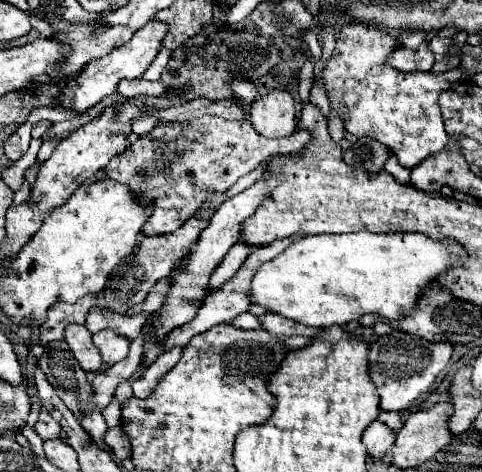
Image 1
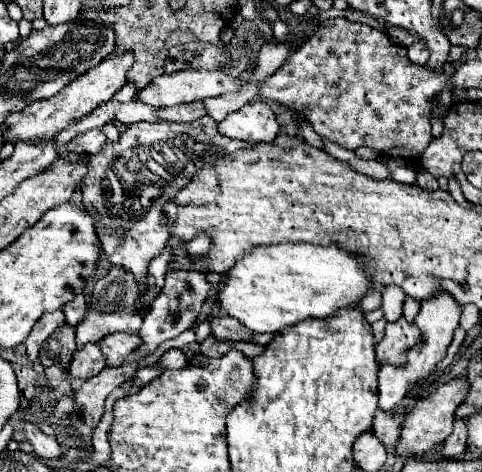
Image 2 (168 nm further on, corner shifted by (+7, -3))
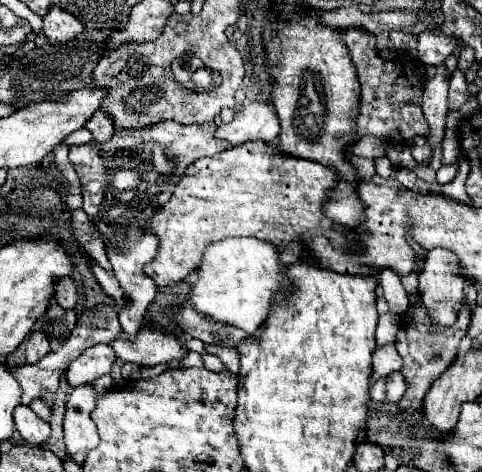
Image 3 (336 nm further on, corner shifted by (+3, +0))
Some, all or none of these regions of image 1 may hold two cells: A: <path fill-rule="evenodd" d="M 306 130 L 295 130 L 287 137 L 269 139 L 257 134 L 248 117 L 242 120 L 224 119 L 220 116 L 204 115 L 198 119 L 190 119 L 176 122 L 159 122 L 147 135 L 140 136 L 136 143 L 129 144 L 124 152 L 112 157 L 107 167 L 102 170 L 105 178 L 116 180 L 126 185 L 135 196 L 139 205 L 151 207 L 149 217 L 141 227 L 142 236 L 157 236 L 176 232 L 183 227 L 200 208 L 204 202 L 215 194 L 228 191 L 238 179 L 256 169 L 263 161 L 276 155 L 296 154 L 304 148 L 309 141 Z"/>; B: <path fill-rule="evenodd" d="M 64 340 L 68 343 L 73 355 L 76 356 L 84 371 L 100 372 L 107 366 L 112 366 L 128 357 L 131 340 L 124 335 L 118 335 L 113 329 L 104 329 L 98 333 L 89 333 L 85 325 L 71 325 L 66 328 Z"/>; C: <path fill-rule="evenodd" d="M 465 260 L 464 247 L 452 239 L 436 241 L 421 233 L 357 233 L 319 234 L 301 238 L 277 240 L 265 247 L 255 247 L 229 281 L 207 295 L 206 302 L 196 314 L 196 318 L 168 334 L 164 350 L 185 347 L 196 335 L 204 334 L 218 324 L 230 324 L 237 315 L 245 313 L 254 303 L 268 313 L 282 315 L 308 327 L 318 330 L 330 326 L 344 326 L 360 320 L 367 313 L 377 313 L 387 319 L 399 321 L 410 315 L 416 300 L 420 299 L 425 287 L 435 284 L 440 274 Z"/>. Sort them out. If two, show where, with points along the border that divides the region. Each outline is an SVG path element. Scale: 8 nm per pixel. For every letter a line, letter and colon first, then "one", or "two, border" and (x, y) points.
A: one
B: two, border (93, 334), (91, 336), (93, 344), (101, 354), (101, 359), (106, 366)
C: two, border (298, 238), (272, 258), (264, 261), (255, 271), (245, 293), (245, 296), (252, 303)

